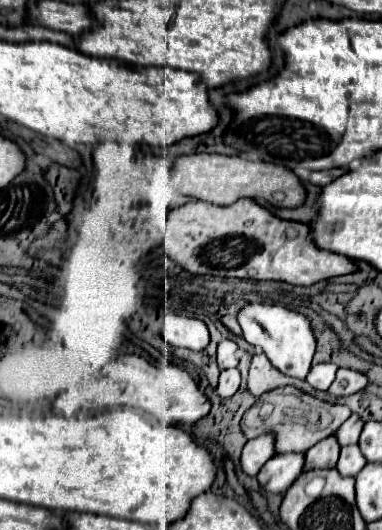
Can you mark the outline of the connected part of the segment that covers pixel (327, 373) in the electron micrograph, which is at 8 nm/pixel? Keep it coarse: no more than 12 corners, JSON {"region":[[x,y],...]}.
{"region":[[335,363],[311,365],[307,381],[325,391],[337,373]]}

